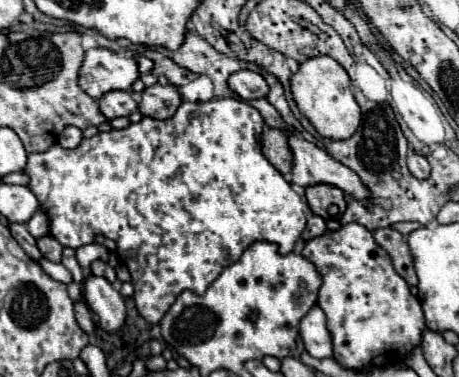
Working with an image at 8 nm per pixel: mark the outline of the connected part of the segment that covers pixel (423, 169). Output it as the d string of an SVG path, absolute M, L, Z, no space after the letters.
M410 153L408 157L408 169L416 179L428 179L430 177L430 165L426 161L426 157L418 155L418 153Z

